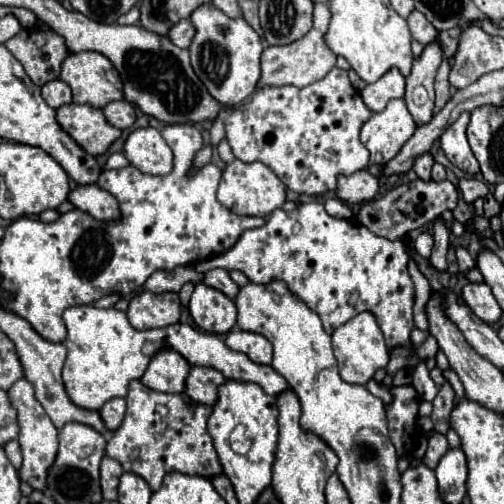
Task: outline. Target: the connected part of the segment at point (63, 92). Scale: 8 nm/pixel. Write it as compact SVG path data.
M51 80L51 82L43 84L41 94L43 94L43 100L51 108L59 108L59 106L71 102L71 88L63 80Z

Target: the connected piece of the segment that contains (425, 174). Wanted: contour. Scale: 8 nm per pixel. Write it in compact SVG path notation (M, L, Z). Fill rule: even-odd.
M427 152L427 154L423 154L423 156L419 156L417 160L415 160L415 164L413 164L413 170L415 170L415 174L421 178L421 180L431 180L431 166L433 166L433 156Z

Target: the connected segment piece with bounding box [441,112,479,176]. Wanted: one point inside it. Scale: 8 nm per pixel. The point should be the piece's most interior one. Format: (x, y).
(454, 143)

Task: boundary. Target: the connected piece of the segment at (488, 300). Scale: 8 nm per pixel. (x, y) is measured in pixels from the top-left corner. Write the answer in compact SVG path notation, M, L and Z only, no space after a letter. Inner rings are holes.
M465 284L461 290L461 298L483 322L491 324L501 318L501 308L487 284Z

